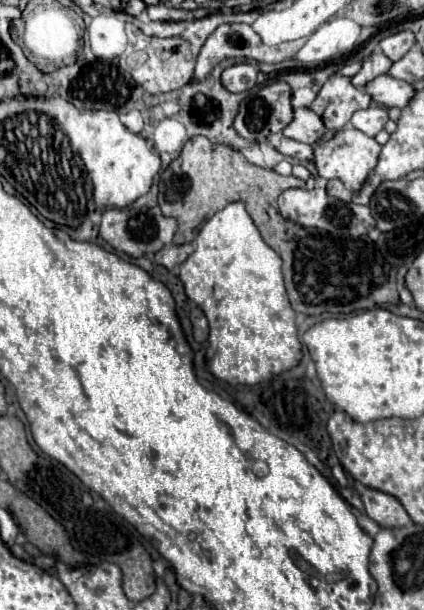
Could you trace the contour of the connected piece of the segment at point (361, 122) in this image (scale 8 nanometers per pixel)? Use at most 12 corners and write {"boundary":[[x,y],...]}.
{"boundary":[[370,105],[352,115],[352,125],[374,137],[388,121],[388,111]]}

